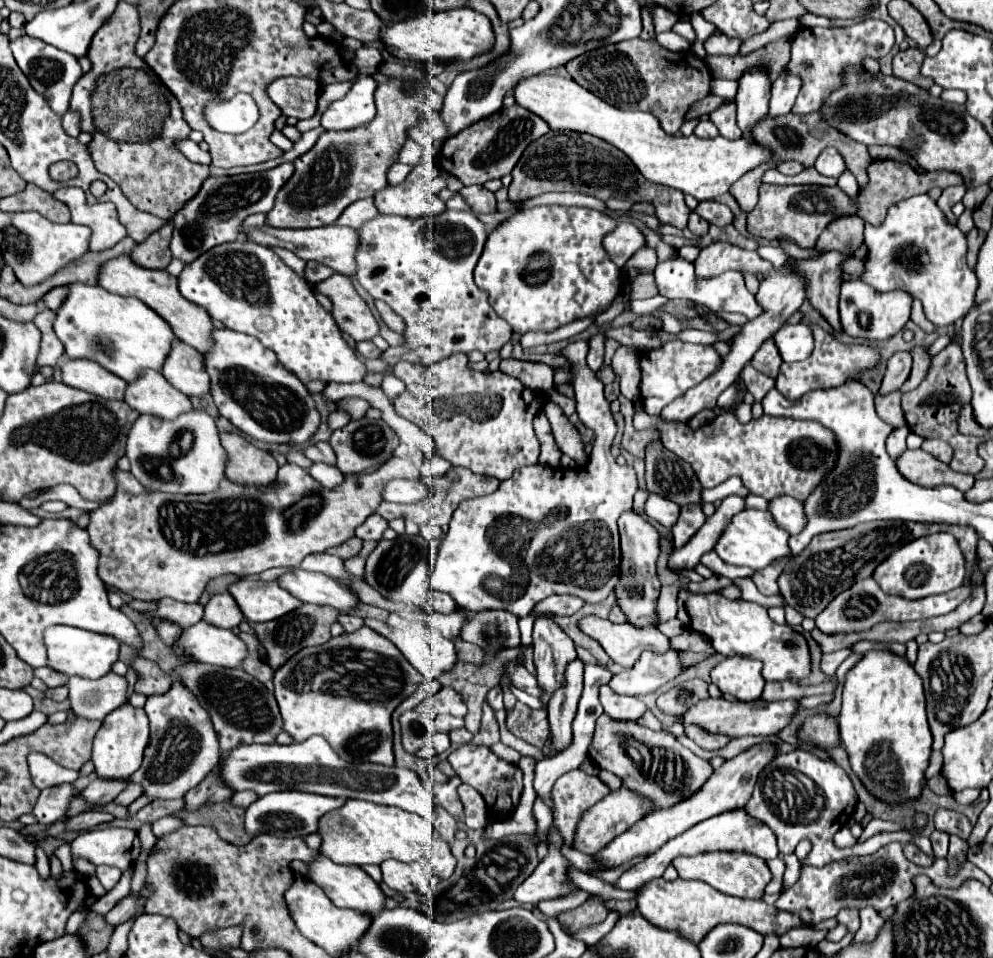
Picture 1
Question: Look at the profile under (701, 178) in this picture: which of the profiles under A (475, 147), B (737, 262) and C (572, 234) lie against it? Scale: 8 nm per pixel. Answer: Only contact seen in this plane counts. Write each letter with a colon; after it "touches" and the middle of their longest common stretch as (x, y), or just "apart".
A: touches (534, 113)
B: apart
C: apart

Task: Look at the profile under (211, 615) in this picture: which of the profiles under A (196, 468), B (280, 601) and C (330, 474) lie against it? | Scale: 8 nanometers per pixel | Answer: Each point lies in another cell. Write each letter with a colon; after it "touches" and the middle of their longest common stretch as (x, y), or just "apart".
A: apart
B: touches (236, 604)
C: apart

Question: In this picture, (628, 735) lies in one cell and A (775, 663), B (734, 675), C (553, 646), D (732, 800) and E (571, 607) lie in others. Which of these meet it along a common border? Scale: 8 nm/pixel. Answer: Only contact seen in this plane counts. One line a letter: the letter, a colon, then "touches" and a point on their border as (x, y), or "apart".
A: apart
B: apart
C: apart
D: touches (685, 797)
E: apart

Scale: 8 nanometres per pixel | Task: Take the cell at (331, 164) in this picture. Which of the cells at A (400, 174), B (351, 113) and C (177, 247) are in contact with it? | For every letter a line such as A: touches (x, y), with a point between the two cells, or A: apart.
A: touches (386, 172)
B: touches (364, 124)
C: touches (281, 187)

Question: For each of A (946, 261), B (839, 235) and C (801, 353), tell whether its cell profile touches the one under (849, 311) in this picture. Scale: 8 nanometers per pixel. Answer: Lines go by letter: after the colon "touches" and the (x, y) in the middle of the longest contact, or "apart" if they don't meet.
A: touches (877, 289)
B: apart
C: apart

